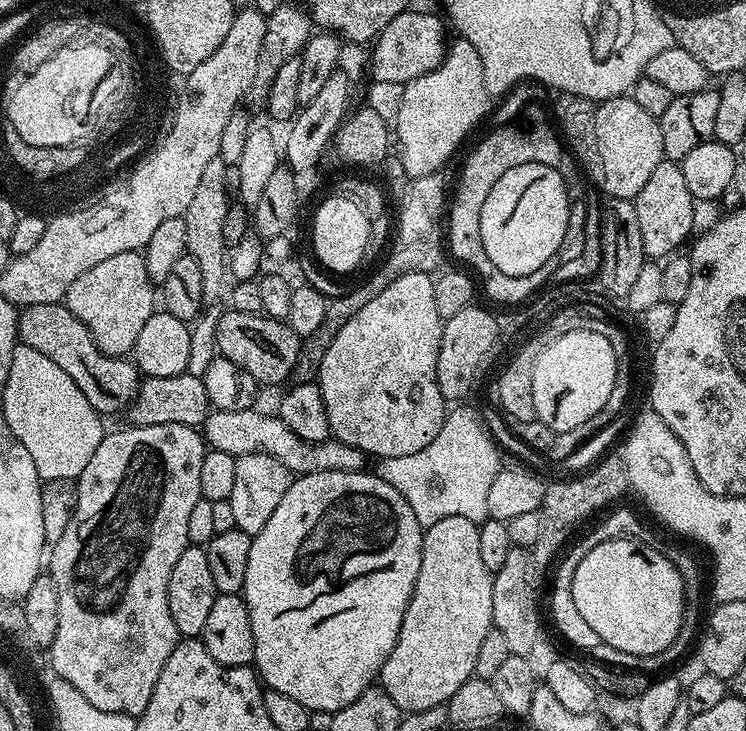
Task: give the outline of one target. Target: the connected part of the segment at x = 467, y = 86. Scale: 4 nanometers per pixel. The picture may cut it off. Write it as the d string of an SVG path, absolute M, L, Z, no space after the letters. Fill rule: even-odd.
M463 38L447 45L444 61L434 70L403 85L400 105L396 108L394 136L400 139L400 160L409 177L431 176L452 156L464 135L488 112L490 97L482 74L478 50Z

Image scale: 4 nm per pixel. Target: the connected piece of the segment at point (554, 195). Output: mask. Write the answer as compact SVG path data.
M536 164L508 172L496 184L496 192L488 196L488 204L484 204L484 242L488 244L488 252L492 252L492 260L504 272L532 272L541 260L546 260L549 250L560 244L560 236L564 236L564 188L560 188L560 176L548 172L548 168L536 168Z

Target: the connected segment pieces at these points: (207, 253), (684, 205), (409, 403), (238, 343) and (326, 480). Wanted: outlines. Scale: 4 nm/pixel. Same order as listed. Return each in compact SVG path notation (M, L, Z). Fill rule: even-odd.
M220 155L215 156L207 164L202 179L198 181L198 191L194 193L194 198L183 215L186 222L186 252L194 257L202 269L202 294L204 303L208 306L212 306L223 292L225 295L226 285L230 280L230 256L222 238L222 222L226 218L226 210L230 203L225 185L225 171L224 160Z
M665 158L658 166L654 166L654 174L650 174L646 186L638 190L634 203L638 210L638 226L642 229L645 257L667 258L679 253L684 243L685 245L689 243L693 235L692 227L696 224L698 204L692 199L690 189L686 187L686 177L682 174L677 161ZM688 235L690 235L689 240Z
M427 272L406 274L386 290L382 290L354 318L334 334L322 366L318 383L322 402L326 402L326 418L332 427L331 435L346 442L369 457L402 458L406 454L418 454L422 446L430 446L438 438L446 415L446 401L438 390L436 381L436 363L438 350L444 333L444 321L441 320L434 303L433 277Z
M225 311L226 314L216 324L216 349L219 355L224 356L234 366L246 370L256 379L257 385L280 384L287 381L294 370L294 362L300 357L301 337L294 334L294 330L289 328L284 320L273 320L271 316L257 314L255 312L234 312Z
M368 470L363 472L311 472L305 476L296 476L289 483L286 494L282 494L282 502L278 502L278 506L274 506L274 514L270 514L270 522L266 522L266 526L262 526L262 530L252 536L250 563L246 565L246 582L244 583L242 595L250 614L250 630L254 630L254 654L256 655L254 668L259 679L268 688L278 690L278 694L286 694L289 698L302 702L302 706L306 706L309 712L337 712L346 706L350 706L350 702L354 702L354 698L358 698L358 694L362 694L368 688L373 687L374 681L379 677L382 666L386 662L386 658L390 658L390 650L394 650L394 646L398 642L404 611L414 594L414 582L418 582L418 566L422 566L422 542L424 541L422 525L418 522L418 518L414 518L414 510L410 510L406 498L402 498L402 494L398 494L398 490L394 486L390 486L387 480L381 480L379 475L373 473L371 476L370 472Z

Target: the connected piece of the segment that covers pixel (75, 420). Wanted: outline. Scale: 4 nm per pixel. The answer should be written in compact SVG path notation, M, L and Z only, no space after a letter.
M17 343L10 358L10 374L2 396L6 422L14 438L26 446L26 454L34 461L34 470L38 470L41 481L80 477L82 470L86 470L86 462L94 458L94 450L98 450L106 427L100 421L103 420L101 413L86 402L86 394L74 386L70 374L65 374L62 366L46 358L46 354Z

